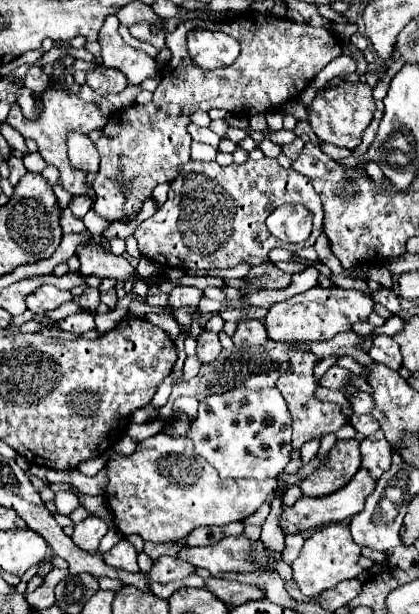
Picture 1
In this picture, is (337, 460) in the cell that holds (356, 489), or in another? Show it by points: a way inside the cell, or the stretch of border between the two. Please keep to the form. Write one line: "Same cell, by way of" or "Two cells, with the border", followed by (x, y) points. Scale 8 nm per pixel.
Two cells, with the border (302, 496), (322, 498), (332, 495), (332, 493), (347, 485), (350, 479), (360, 470), (361, 466)

